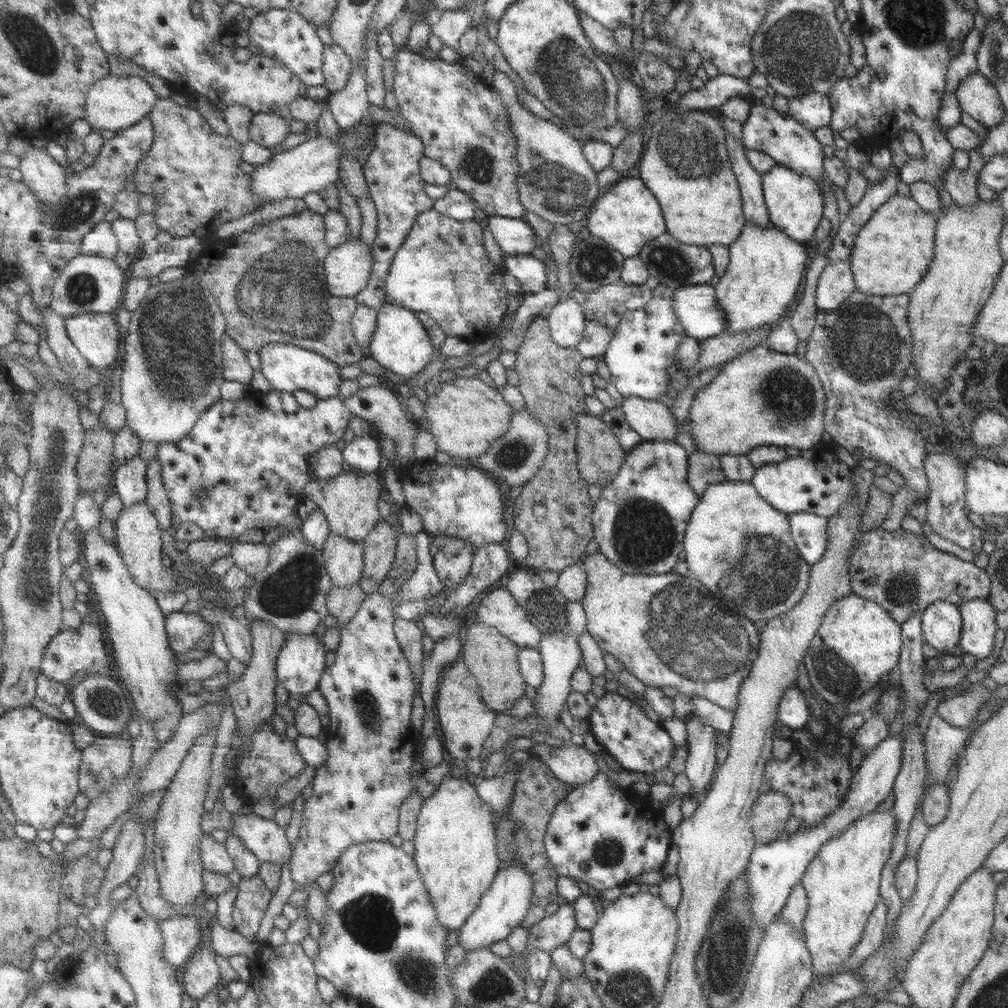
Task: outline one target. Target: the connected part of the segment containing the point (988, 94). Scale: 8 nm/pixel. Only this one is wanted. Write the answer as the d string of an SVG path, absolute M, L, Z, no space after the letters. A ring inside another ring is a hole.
M979 72L963 77L954 94L959 109L987 129L1004 118L995 87Z

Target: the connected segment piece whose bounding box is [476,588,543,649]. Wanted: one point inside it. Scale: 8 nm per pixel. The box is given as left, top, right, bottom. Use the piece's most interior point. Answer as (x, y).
(499, 609)

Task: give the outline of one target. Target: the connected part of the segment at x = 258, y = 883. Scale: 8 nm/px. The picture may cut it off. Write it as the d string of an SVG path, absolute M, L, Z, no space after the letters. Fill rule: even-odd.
M259 874L253 878L243 877L239 887L234 908L234 926L239 934L250 941L250 938L255 938L261 928L261 920L267 914L273 891Z

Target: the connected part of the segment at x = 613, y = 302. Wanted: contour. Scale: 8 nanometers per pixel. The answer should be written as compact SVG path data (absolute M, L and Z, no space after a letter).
M619 278L615 282L595 287L585 295L583 311L587 319L615 330L625 312L637 310L649 302L652 290L644 284L625 284Z

